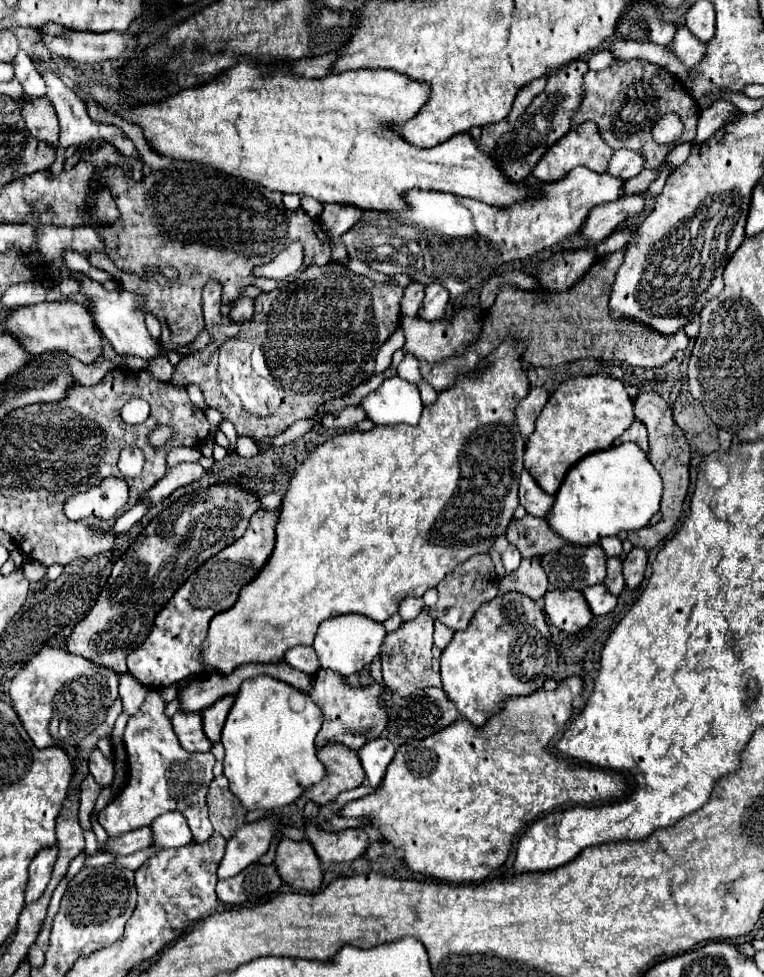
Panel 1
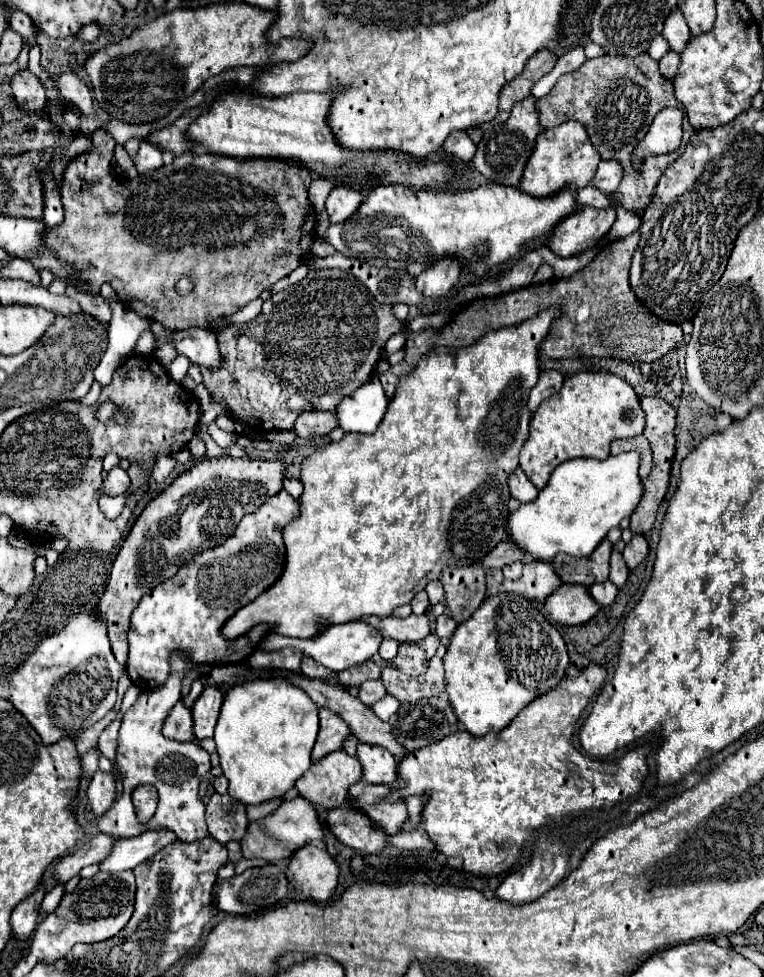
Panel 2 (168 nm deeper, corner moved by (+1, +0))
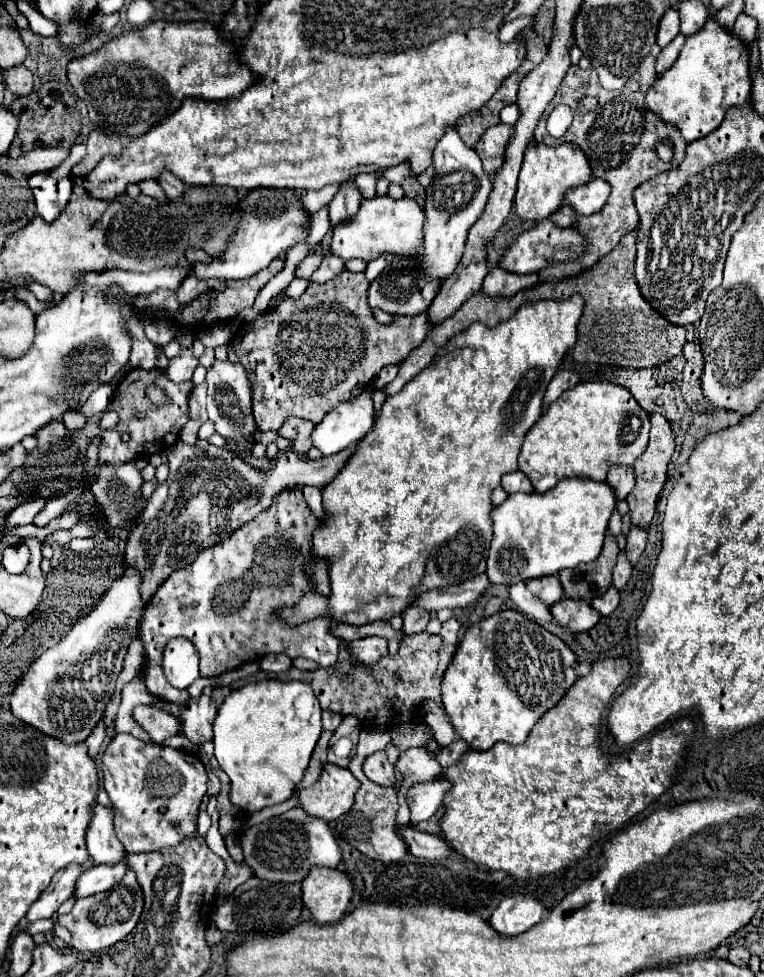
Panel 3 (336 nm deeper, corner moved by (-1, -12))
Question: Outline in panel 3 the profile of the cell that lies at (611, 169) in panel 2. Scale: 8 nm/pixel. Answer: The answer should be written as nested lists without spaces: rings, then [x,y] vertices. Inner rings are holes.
[[[589,180],[585,186],[569,188],[563,196],[563,204],[569,204],[579,216],[591,216],[605,206],[609,198],[609,184],[605,180]]]

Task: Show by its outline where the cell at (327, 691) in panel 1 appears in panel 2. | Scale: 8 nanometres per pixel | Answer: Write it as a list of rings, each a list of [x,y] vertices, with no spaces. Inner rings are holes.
[[[329,708],[319,710],[319,720],[321,720],[321,728],[319,728],[319,736],[311,760],[319,760],[335,750],[343,750],[343,742],[351,734],[347,722],[339,714],[331,712]]]

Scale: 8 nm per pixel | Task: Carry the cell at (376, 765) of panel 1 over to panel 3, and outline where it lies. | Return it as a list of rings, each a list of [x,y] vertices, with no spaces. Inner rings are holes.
[[[383,750],[379,752],[373,752],[365,758],[363,762],[363,772],[365,776],[375,782],[375,784],[381,784],[385,788],[389,786],[395,786],[395,774],[393,774],[393,766],[389,764],[387,760],[387,754]]]

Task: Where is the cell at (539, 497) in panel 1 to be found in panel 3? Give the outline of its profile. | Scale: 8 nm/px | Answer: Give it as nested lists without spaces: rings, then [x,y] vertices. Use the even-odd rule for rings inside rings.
[[[521,470],[505,474],[501,478],[501,486],[505,488],[507,494],[513,494],[513,492],[533,492],[533,486],[531,486],[529,478]]]

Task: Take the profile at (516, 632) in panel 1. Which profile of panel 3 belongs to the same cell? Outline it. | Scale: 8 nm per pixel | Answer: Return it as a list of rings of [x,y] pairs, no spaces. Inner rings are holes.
[[[503,610],[483,618],[465,632],[441,684],[443,706],[449,722],[453,724],[457,736],[463,738],[473,750],[489,750],[499,740],[523,744],[537,720],[551,710],[577,680],[575,664],[577,656],[559,636],[547,632],[541,624],[529,620],[527,616],[521,616],[521,612]]]

